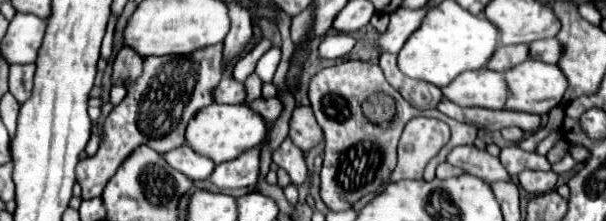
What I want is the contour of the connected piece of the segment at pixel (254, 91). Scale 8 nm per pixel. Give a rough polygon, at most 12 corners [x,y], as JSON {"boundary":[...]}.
{"boundary":[[251,74],[243,86],[245,98],[243,104],[253,102],[261,96],[261,80],[257,74]]}

